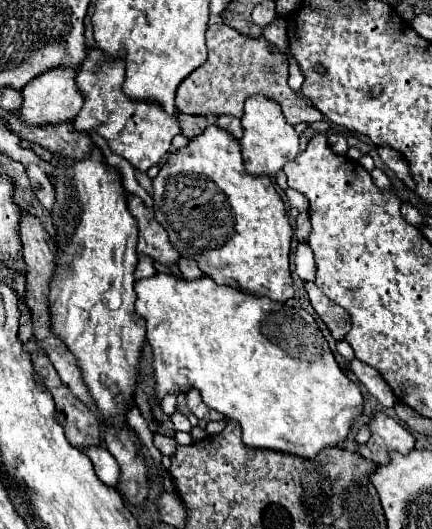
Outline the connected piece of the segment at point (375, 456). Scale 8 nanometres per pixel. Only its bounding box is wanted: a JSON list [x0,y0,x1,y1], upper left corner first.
[359,411,415,465]

